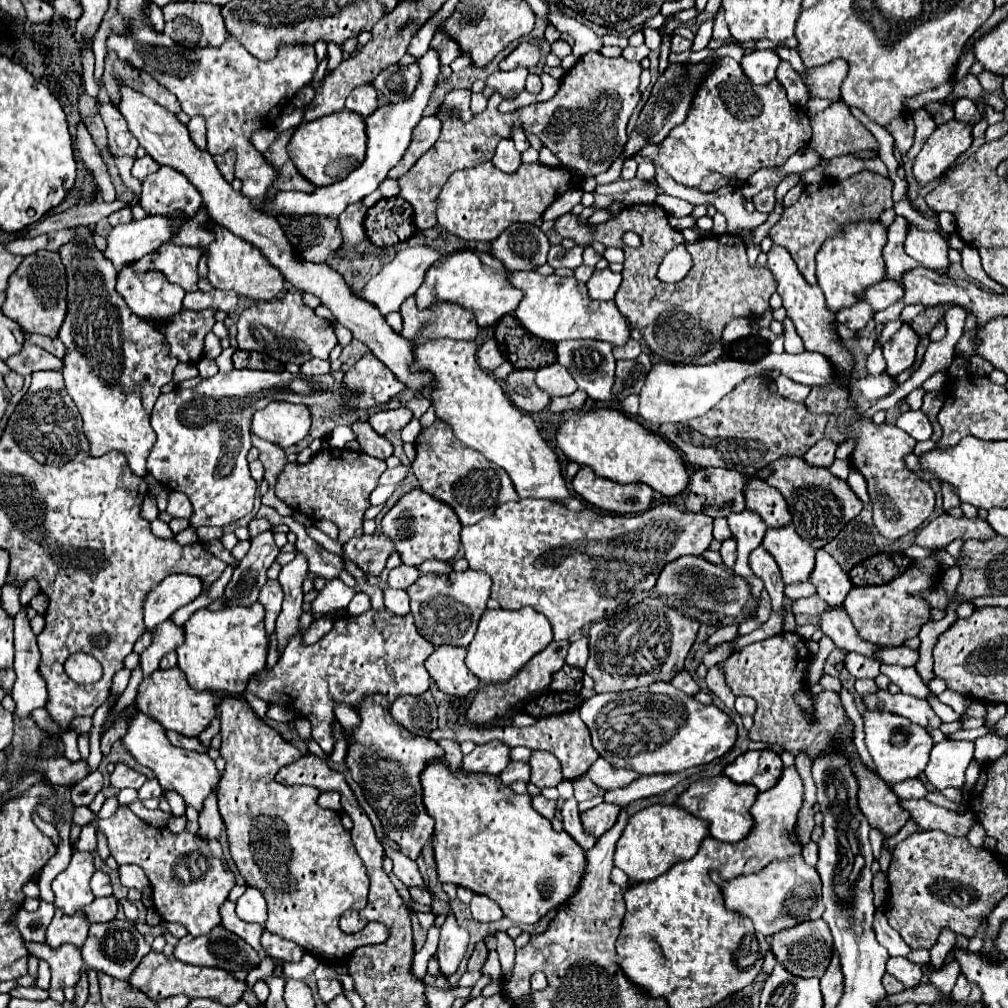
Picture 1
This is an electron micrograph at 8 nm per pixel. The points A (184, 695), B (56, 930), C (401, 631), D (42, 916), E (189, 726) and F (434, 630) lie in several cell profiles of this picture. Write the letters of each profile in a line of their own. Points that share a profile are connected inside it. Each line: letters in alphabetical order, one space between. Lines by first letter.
A E
B
C
D
F

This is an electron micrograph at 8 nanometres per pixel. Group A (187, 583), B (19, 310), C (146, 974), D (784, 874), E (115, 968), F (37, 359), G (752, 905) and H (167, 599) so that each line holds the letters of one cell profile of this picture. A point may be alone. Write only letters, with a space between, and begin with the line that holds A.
A H
B
C
D G
E
F

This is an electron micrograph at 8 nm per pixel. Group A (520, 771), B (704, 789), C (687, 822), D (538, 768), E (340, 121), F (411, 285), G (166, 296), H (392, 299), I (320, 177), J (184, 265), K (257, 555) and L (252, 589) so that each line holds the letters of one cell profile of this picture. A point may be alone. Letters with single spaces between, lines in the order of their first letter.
A
B
C
D
E I
F H
G
J
K L

